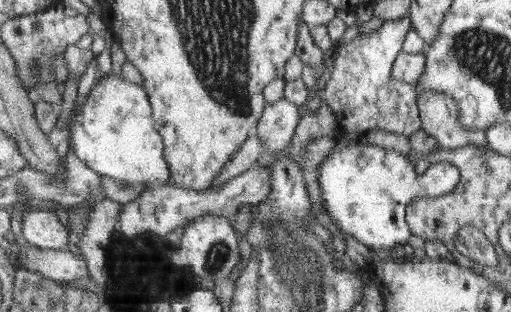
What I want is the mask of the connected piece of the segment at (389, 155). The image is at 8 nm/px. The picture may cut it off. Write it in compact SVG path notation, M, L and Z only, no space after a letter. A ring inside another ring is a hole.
M362 138L357 143L335 145L334 151L322 161L317 178L324 206L342 234L356 238L372 253L397 253L401 244L415 243L407 218L410 202L416 197L434 198L454 191L461 172L454 164L441 162L418 174L416 163L407 155L370 145Z

